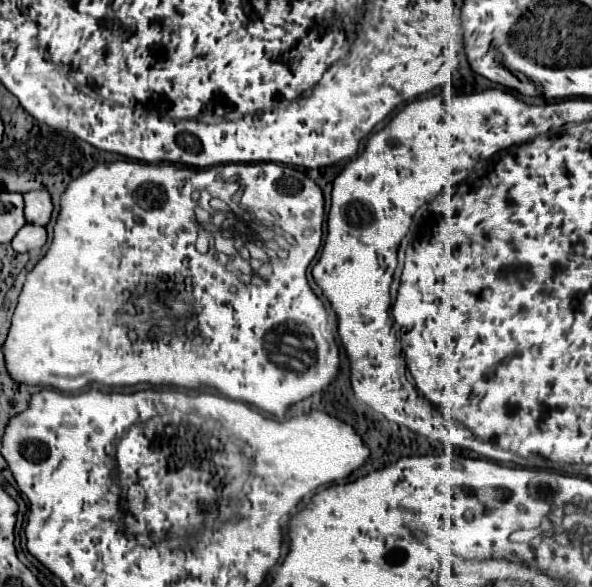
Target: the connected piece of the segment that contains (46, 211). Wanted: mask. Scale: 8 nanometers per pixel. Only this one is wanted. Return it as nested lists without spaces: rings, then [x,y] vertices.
[[[28,191],[24,197],[24,217],[32,225],[46,225],[52,215],[52,201],[46,191]]]

